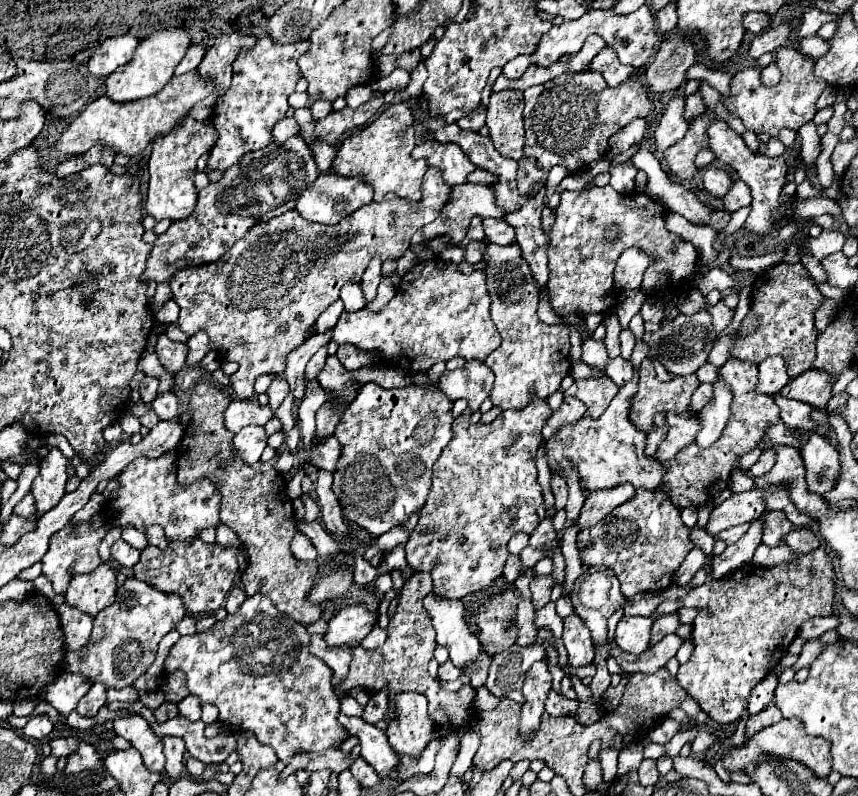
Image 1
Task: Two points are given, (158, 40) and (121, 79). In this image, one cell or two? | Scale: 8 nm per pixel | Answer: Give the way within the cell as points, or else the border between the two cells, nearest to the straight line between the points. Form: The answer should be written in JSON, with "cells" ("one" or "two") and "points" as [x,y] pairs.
{"cells":"one","points":[[141,72]]}

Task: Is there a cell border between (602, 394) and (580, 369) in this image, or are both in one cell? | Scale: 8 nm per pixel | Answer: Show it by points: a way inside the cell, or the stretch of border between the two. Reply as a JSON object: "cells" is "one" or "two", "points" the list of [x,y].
{"cells":"two","points":[[575,380],[590,378],[590,376],[598,376],[600,378],[600,376],[603,376],[604,373]]}

